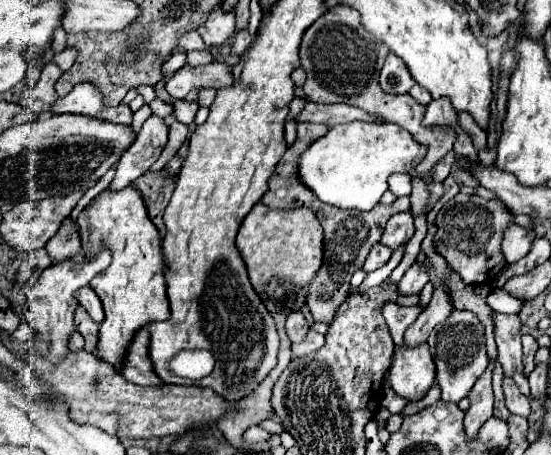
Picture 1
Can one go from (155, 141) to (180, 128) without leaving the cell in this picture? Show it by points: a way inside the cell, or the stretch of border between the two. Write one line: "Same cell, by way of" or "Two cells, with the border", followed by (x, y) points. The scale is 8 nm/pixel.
Two cells, with the border (149, 172), (149, 169), (158, 161), (164, 147), (167, 145), (169, 139), (168, 123)

